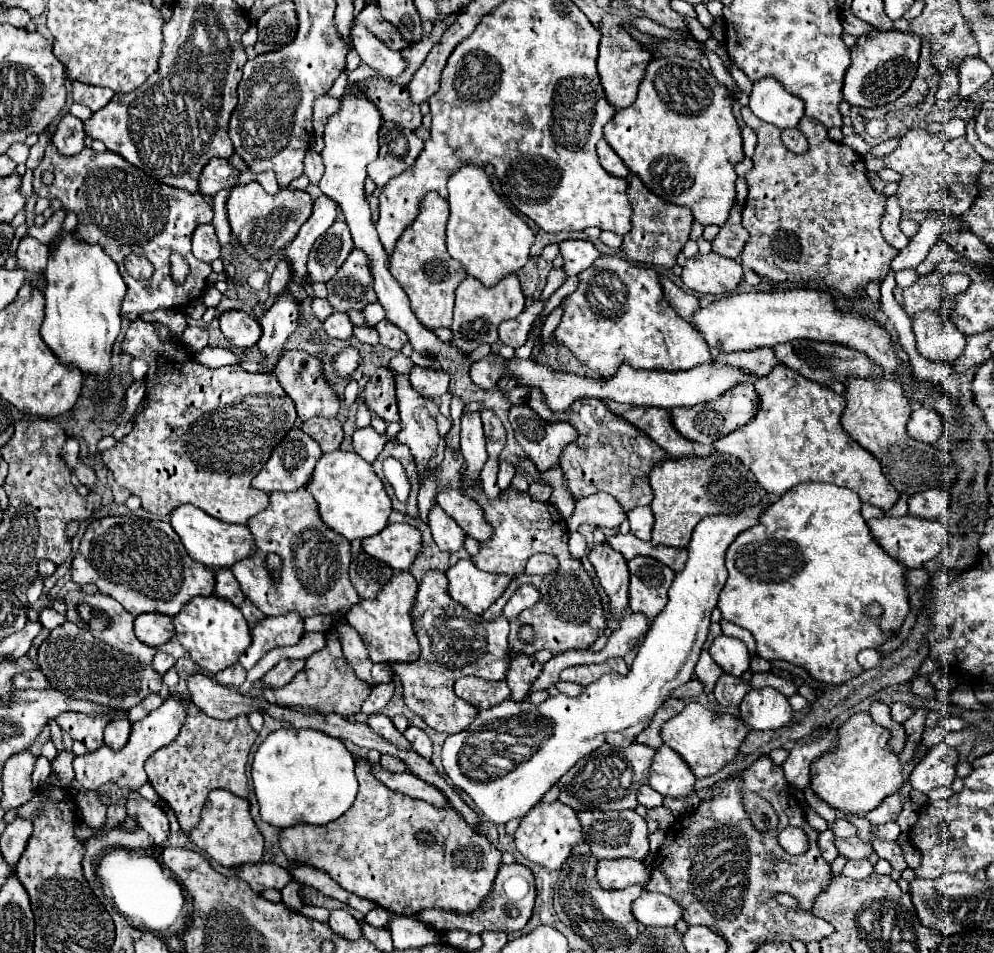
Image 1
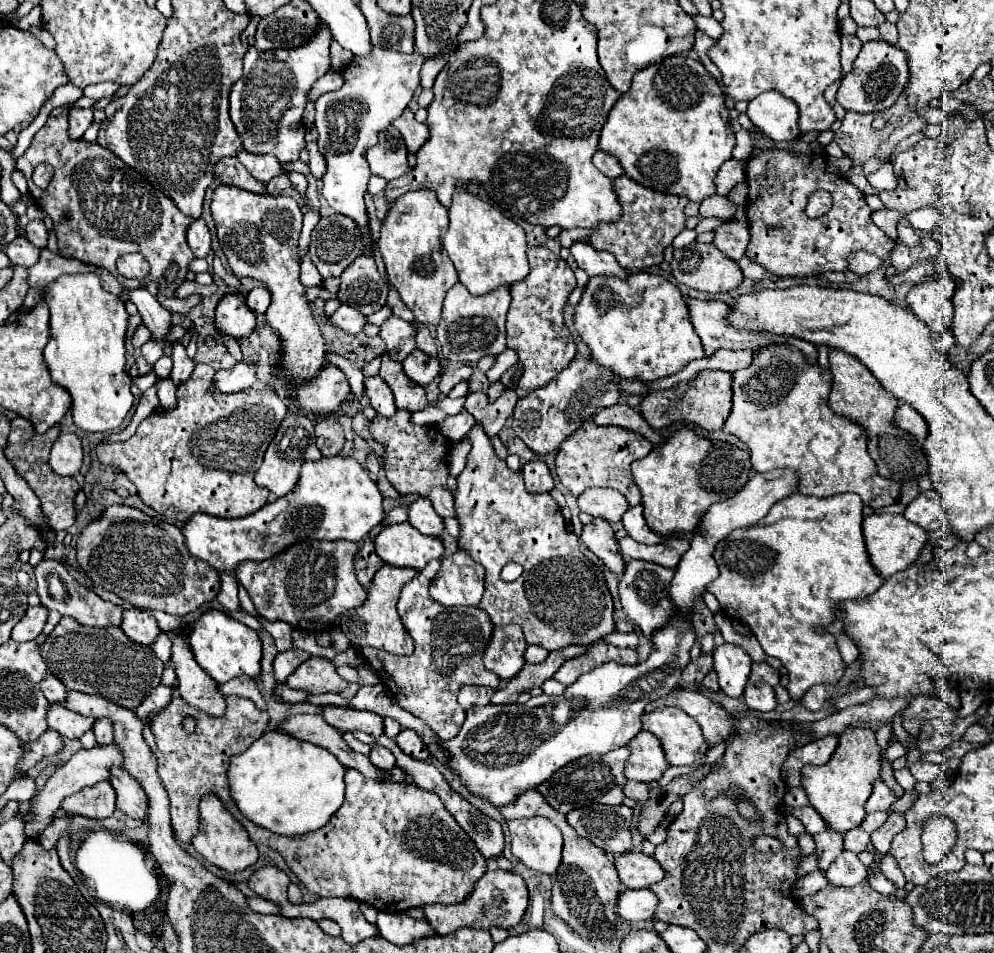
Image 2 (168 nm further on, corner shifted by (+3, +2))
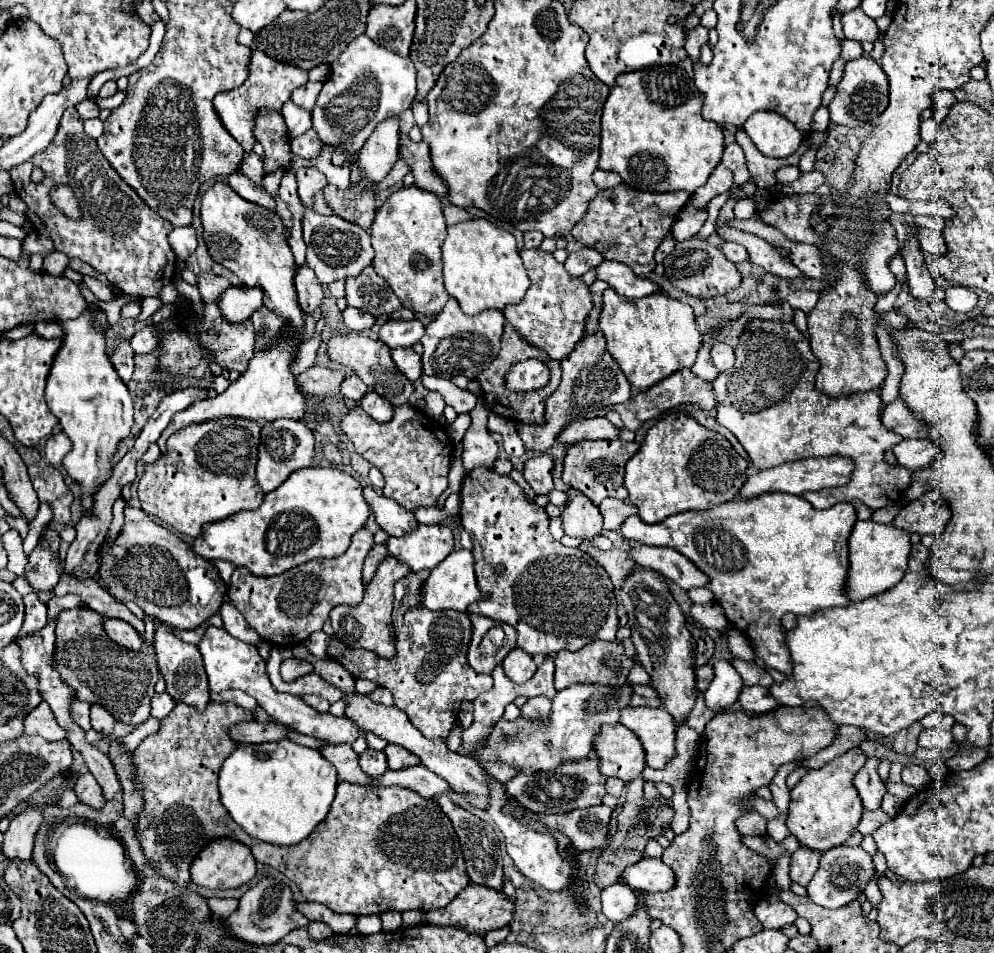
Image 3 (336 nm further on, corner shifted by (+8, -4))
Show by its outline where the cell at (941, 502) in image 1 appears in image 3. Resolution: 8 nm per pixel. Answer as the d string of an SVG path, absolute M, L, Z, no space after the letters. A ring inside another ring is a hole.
M930 489L920 499L902 507L894 519L894 527L918 535L940 535L950 519L950 507L938 489Z

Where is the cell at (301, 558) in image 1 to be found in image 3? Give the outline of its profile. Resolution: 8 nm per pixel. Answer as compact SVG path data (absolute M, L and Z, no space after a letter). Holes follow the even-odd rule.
M360 529L352 541L350 547L344 555L340 557L332 557L332 559L312 559L304 565L298 565L282 575L274 575L274 577L256 577L250 571L234 571L232 573L232 585L228 589L228 597L232 601L232 605L236 605L236 609L244 615L244 619L250 623L252 629L256 629L256 633L266 639L272 645L296 645L306 641L314 631L320 631L324 621L328 619L330 611L336 605L358 605L362 601L364 595L364 583L362 583L362 561L366 557L366 553L370 551L370 547L374 545L372 533L368 529Z

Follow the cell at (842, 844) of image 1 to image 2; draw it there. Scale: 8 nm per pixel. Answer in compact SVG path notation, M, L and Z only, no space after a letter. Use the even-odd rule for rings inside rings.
M823 831L813 835L815 839L815 855L817 855L817 869L827 871L831 861L843 851L843 835L835 831Z

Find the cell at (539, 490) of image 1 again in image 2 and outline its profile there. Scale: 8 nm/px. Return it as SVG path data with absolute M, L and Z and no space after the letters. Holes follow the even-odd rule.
M529 461L523 465L525 475L525 487L531 493L547 493L555 487L553 477L549 473L549 467L545 461Z

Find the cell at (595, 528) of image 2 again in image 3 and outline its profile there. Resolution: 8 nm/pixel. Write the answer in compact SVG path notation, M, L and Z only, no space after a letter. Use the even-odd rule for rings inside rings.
M576 491L570 495L572 497L562 511L564 533L570 537L576 537L580 541L594 539L602 531L602 515L600 515L598 507Z

